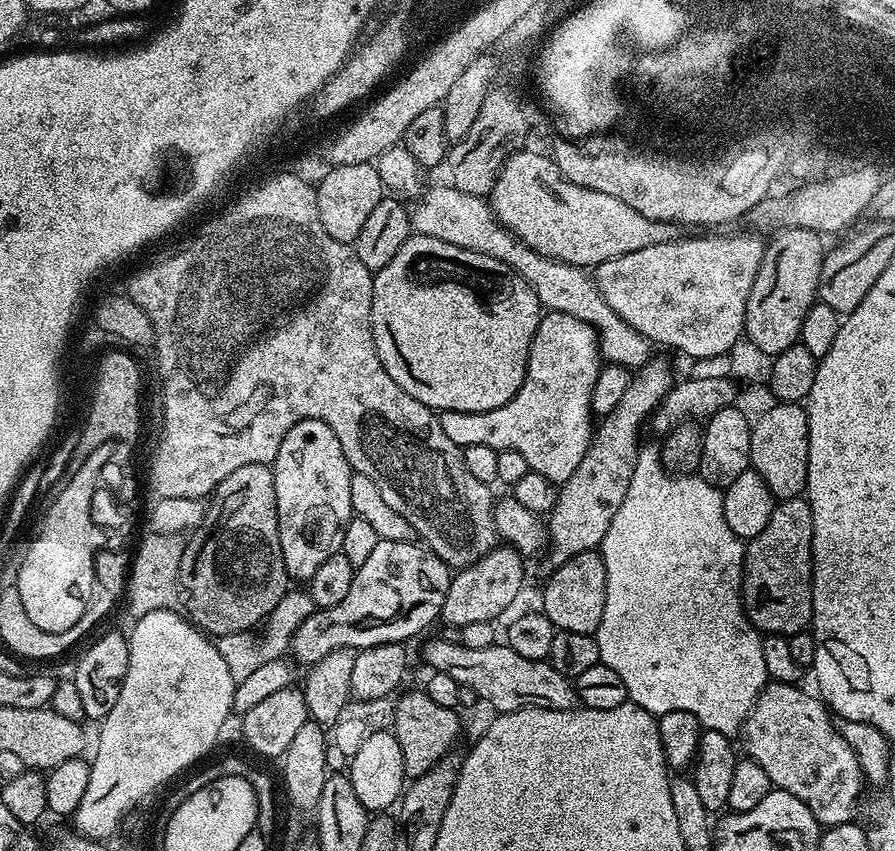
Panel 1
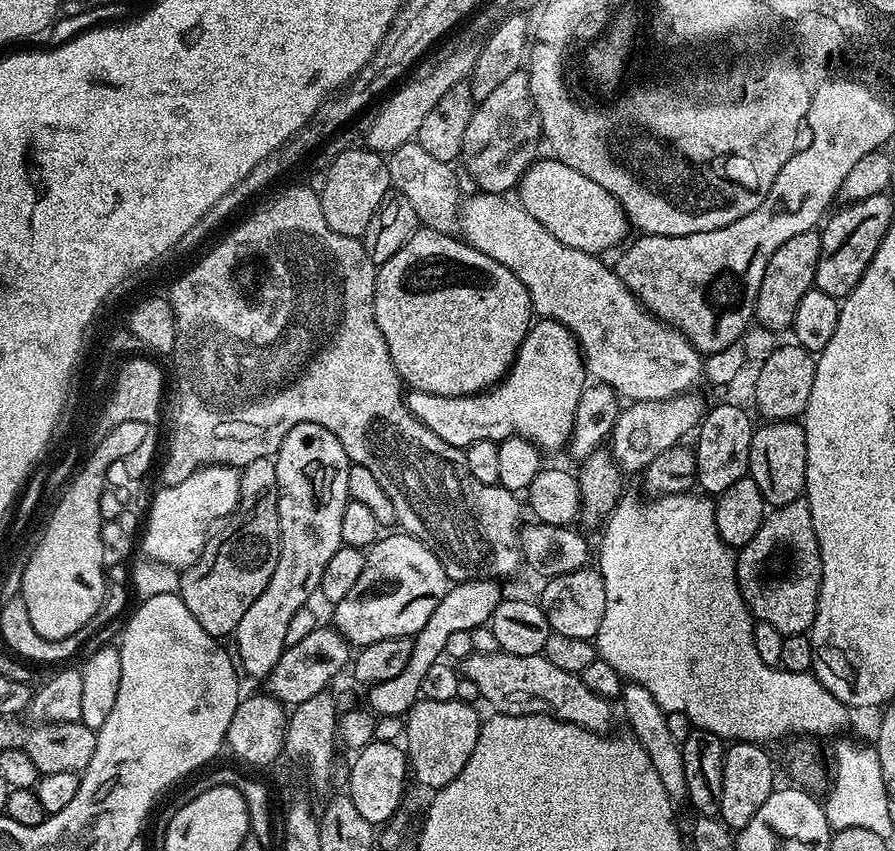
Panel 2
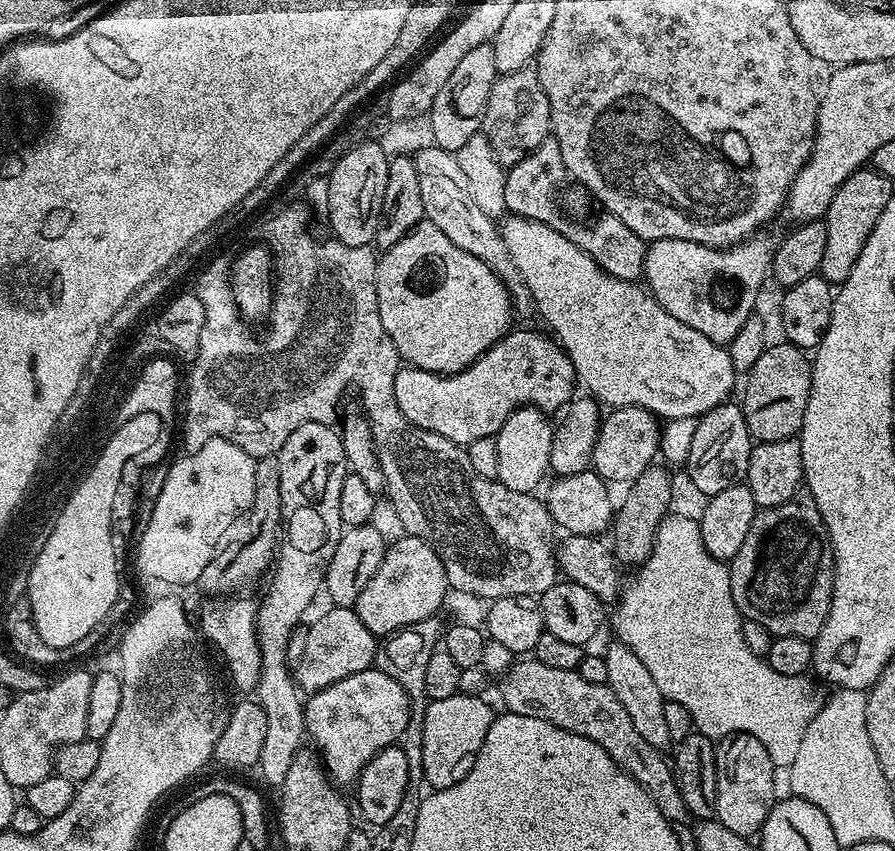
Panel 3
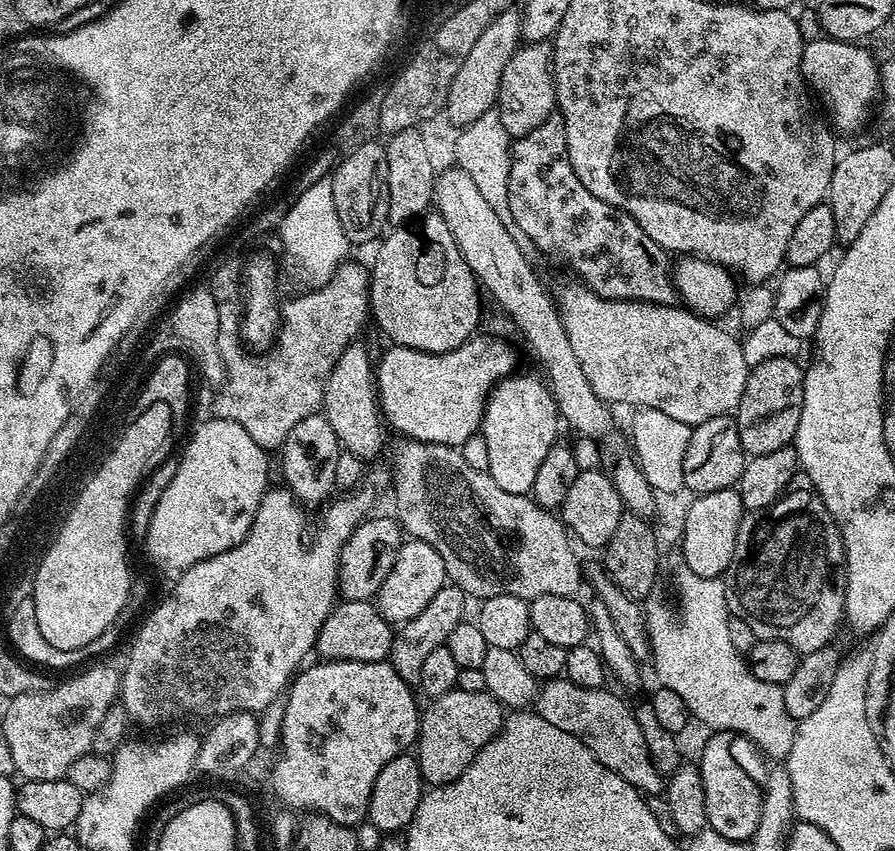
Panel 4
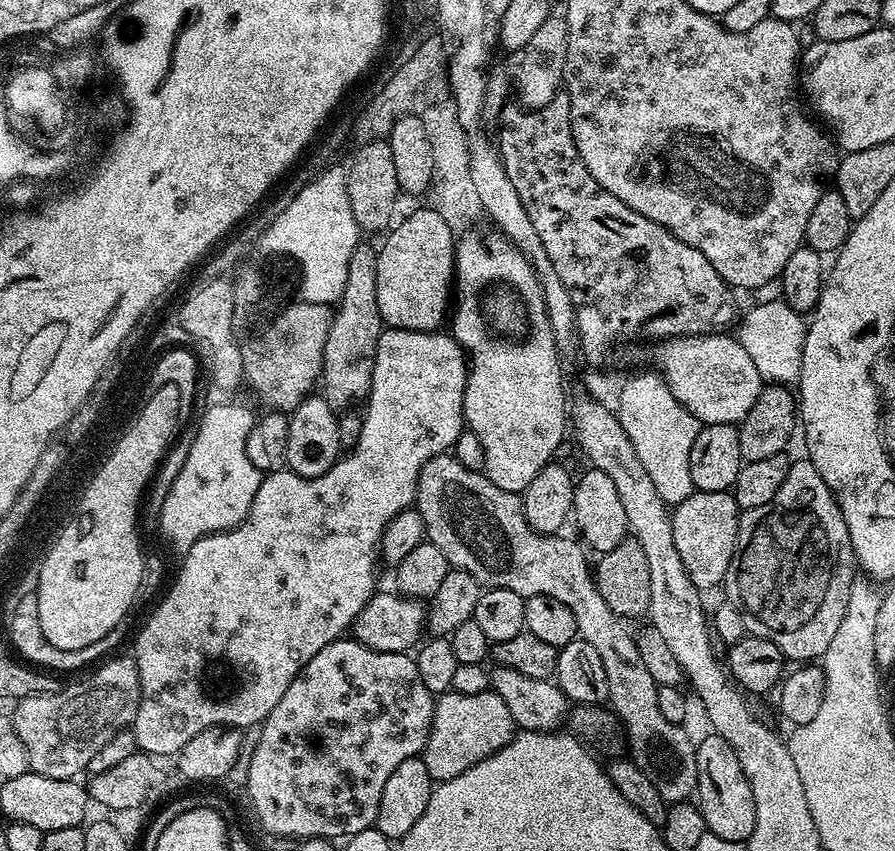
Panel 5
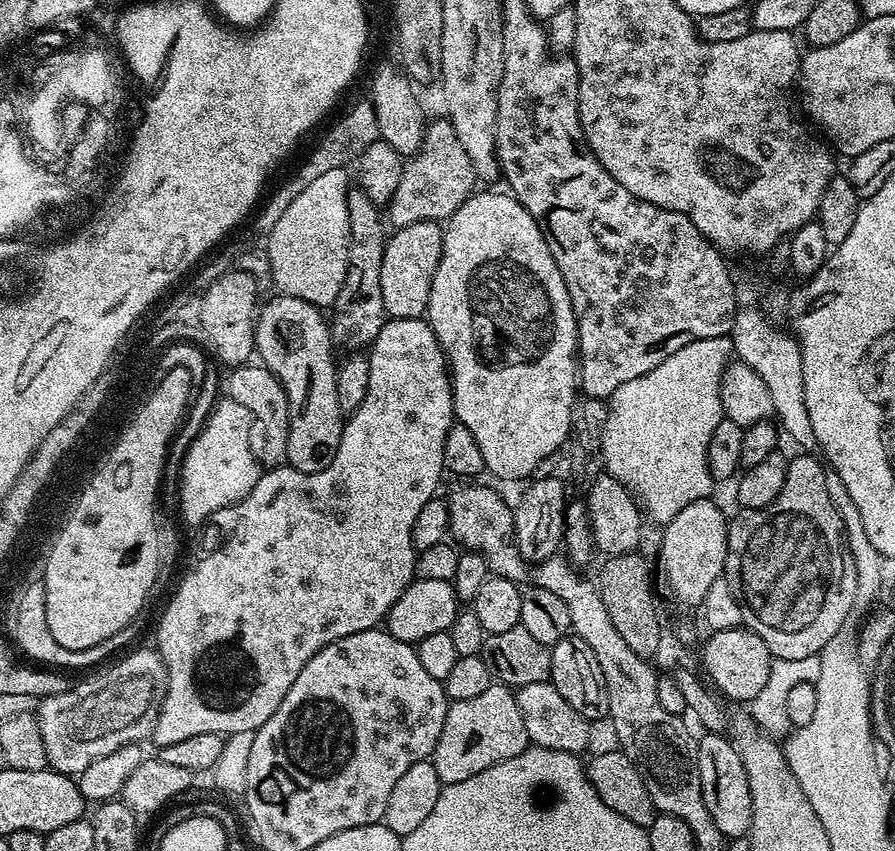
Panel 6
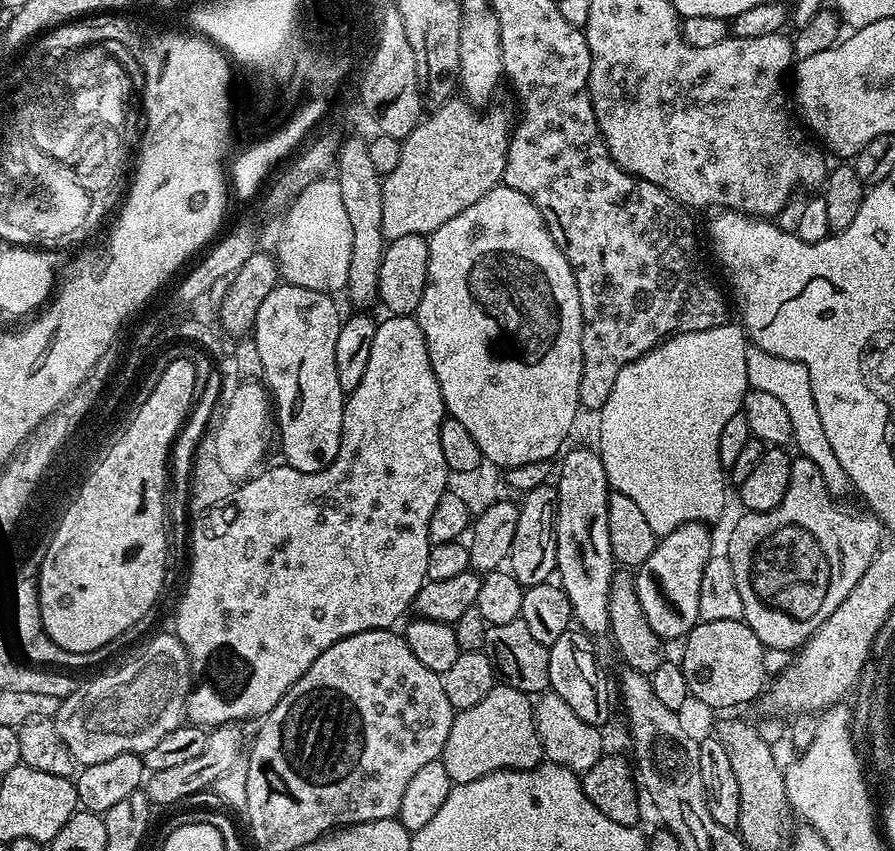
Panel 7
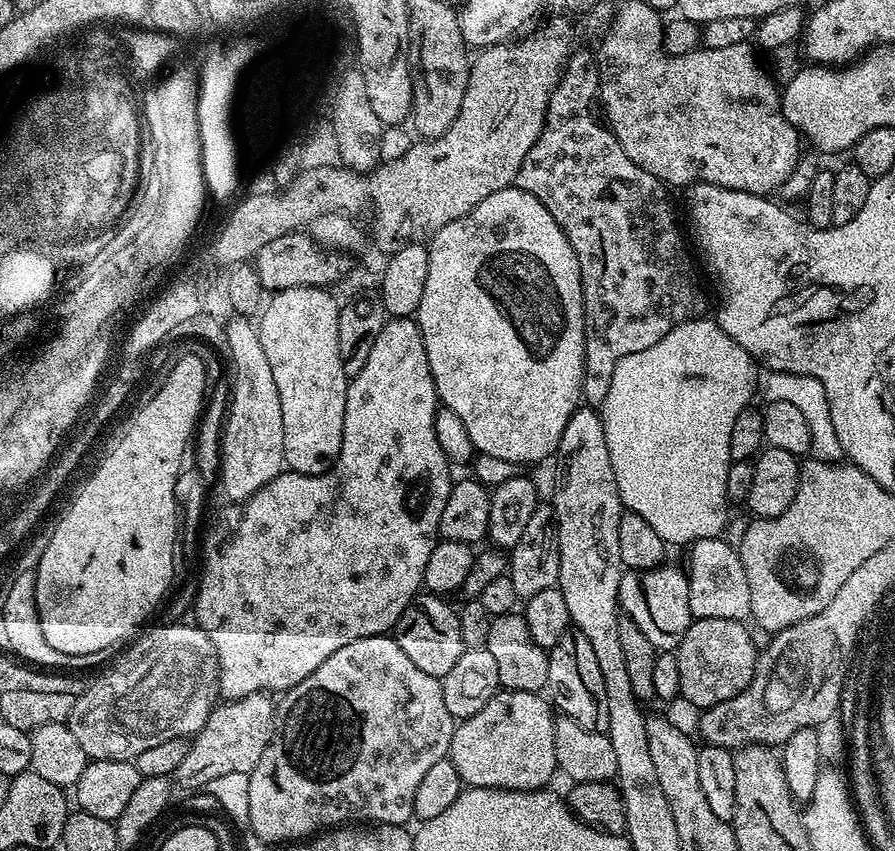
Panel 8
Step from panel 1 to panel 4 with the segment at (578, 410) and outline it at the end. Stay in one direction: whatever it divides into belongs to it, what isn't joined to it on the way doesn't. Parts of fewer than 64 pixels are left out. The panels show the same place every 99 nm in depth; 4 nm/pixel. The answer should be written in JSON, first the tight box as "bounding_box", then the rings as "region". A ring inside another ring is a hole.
{"bounding_box":[376,334,516,446],"region":[[[477,334],[467,340],[461,348],[446,354],[430,354],[413,348],[389,347],[389,352],[378,360],[376,368],[376,387],[380,410],[387,427],[403,434],[410,440],[421,440],[427,444],[450,444],[459,446],[466,438],[481,431],[484,407],[488,405],[488,393],[500,381],[513,375],[516,368],[516,352],[504,340],[487,340]]]}

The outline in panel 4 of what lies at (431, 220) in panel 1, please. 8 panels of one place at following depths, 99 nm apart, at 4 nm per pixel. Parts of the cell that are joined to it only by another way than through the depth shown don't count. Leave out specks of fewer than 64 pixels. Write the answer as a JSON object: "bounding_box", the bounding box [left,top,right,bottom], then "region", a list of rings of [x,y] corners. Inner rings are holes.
{"bounding_box":[558,282,749,427],"region":[[[571,282],[560,292],[558,296],[558,309],[561,322],[564,323],[566,336],[570,340],[571,349],[578,358],[578,363],[582,366],[582,371],[586,374],[586,379],[593,387],[594,394],[598,394],[600,400],[607,404],[624,404],[634,406],[633,408],[650,408],[661,410],[662,414],[667,414],[670,418],[675,418],[687,424],[688,427],[695,427],[697,424],[706,422],[710,418],[727,416],[735,413],[738,402],[742,398],[742,390],[746,387],[746,380],[749,372],[749,365],[743,357],[743,346],[739,339],[732,337],[724,328],[719,328],[719,323],[703,316],[697,316],[695,312],[689,312],[683,306],[673,306],[670,304],[647,304],[641,300],[603,300],[597,292],[592,292],[579,282]]]}

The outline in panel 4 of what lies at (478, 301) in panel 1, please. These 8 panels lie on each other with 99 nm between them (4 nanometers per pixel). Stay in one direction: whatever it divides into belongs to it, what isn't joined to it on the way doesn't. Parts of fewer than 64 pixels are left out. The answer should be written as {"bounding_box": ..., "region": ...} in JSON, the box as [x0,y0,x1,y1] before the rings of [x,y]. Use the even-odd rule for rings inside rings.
{"bounding_box":[370,210,482,354],"region":[[[436,210],[419,217],[415,226],[396,226],[391,231],[379,241],[376,261],[370,264],[371,319],[401,348],[430,354],[461,348],[477,335],[482,287],[463,260],[454,234]]]}

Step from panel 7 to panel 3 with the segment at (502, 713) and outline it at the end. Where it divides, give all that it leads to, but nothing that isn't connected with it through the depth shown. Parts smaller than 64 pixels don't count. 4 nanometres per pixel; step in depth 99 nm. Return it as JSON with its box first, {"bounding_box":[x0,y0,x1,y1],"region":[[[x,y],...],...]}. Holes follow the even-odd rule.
{"bounding_box":[422,691,494,789],"region":[[[459,691],[450,698],[438,698],[429,703],[422,735],[423,783],[429,789],[449,788],[470,774],[470,766],[474,766],[474,758],[478,750],[482,750],[482,742],[486,742],[486,733],[494,719],[494,711],[486,701],[484,696]]]}

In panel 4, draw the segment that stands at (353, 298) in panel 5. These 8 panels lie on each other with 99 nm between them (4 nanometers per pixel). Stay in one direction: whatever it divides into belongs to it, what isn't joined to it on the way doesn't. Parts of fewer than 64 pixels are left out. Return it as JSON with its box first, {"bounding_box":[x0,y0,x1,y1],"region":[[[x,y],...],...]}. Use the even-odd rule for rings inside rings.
{"bounding_box":[322,342,386,462],"region":[[[354,342],[344,351],[342,358],[338,358],[326,382],[322,414],[326,422],[330,422],[330,430],[334,430],[343,451],[365,462],[379,458],[384,448],[386,424],[380,410],[374,360],[368,357],[367,350],[360,342]]]}

